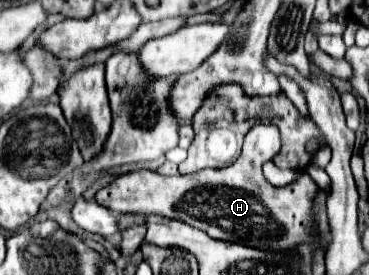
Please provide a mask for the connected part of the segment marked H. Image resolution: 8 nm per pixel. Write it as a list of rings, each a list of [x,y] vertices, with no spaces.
[[[257,123],[249,129],[243,141],[243,151],[239,159],[223,169],[203,169],[193,175],[175,175],[175,177],[165,177],[153,171],[137,171],[129,173],[123,177],[117,177],[109,187],[99,189],[95,193],[95,201],[99,205],[105,205],[109,211],[123,215],[123,213],[157,213],[163,217],[179,219],[191,227],[197,227],[205,231],[213,239],[223,239],[223,241],[233,241],[233,243],[243,243],[249,247],[257,249],[273,249],[273,251],[289,251],[301,241],[309,239],[309,233],[315,229],[313,217],[311,217],[311,207],[313,207],[313,197],[317,193],[317,185],[311,177],[301,177],[295,179],[293,183],[285,187],[275,187],[271,185],[263,173],[261,165],[263,161],[271,161],[281,148],[281,137],[278,127],[275,125],[265,125]]]

